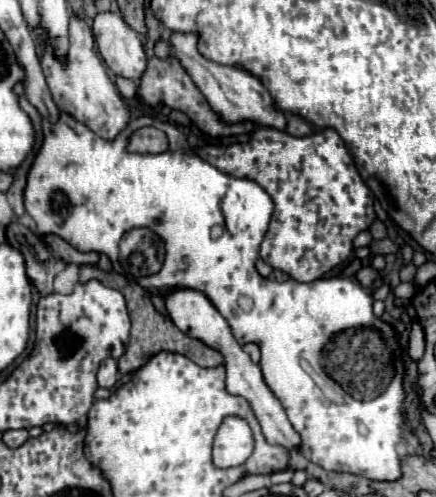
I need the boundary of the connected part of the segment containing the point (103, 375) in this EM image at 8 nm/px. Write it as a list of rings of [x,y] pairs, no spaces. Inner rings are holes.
[[[105,359],[99,367],[99,373],[97,373],[97,381],[99,381],[99,387],[107,387],[111,389],[115,383],[117,383],[117,361],[115,359]]]

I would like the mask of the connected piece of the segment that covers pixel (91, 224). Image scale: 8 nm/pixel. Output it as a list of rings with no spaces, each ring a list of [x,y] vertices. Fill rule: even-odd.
[[[59,115],[57,123],[47,121],[41,117],[43,129],[43,143],[37,151],[33,165],[27,173],[25,185],[24,207],[33,217],[37,225],[37,235],[59,235],[69,245],[79,251],[97,251],[105,253],[113,265],[116,273],[122,274],[119,263],[119,244],[125,231],[133,227],[147,227],[155,231],[165,241],[165,261],[159,273],[149,275],[145,279],[145,287],[153,293],[167,295],[171,289],[199,289],[211,297],[213,305],[219,313],[227,319],[233,337],[239,345],[255,343],[261,349],[259,367],[263,371],[263,379],[273,395],[281,401],[291,425],[303,439],[303,455],[317,463],[325,471],[335,473],[355,473],[367,477],[371,481],[397,481],[403,477],[403,457],[407,457],[403,435],[405,435],[405,389],[403,388],[404,366],[400,366],[400,374],[396,374],[389,383],[387,390],[371,401],[357,401],[347,395],[321,367],[321,349],[323,345],[335,337],[339,331],[349,327],[377,327],[377,331],[387,341],[393,352],[396,346],[396,335],[393,327],[375,317],[373,313],[373,299],[361,287],[357,279],[347,277],[329,277],[317,279],[313,283],[299,283],[299,281],[275,281],[265,279],[255,271],[256,261],[259,259],[260,244],[269,227],[269,219],[273,214],[273,201],[267,195],[267,201],[259,201],[259,197],[251,195],[251,191],[243,189],[261,189],[251,179],[239,179],[217,167],[209,165],[207,161],[199,159],[191,153],[185,135],[171,123],[157,121],[153,117],[139,117],[131,121],[131,125],[115,137],[115,141],[103,141],[97,137],[87,125],[75,121],[71,115]],[[155,125],[169,137],[169,151],[167,153],[131,153],[127,151],[129,137],[135,133],[137,127]],[[215,225],[223,227],[223,235],[219,239],[211,239],[211,229]],[[241,303],[253,303],[251,309],[243,309]]]

